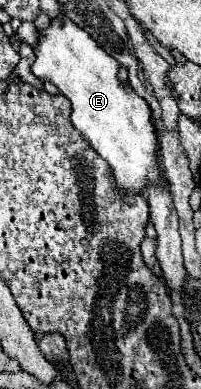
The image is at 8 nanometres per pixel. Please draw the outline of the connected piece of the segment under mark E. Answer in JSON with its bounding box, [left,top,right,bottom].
[31,16,159,192]

